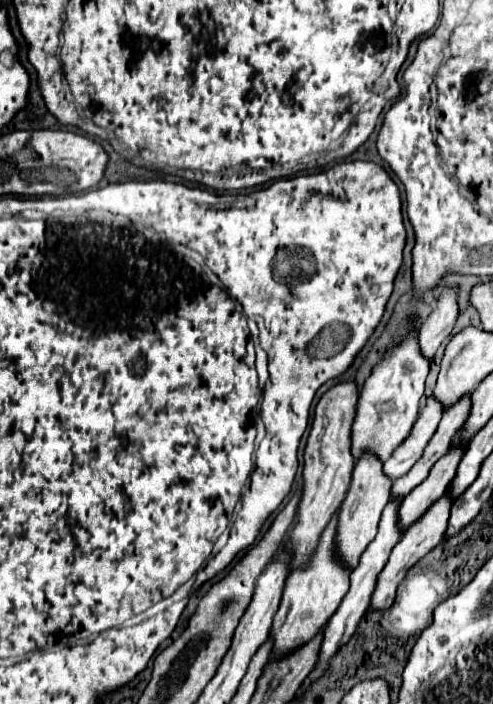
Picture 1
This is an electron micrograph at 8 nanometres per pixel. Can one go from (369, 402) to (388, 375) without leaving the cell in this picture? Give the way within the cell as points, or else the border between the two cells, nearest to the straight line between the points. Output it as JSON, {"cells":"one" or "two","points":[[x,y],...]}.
{"cells":"one","points":[[379,386]]}

